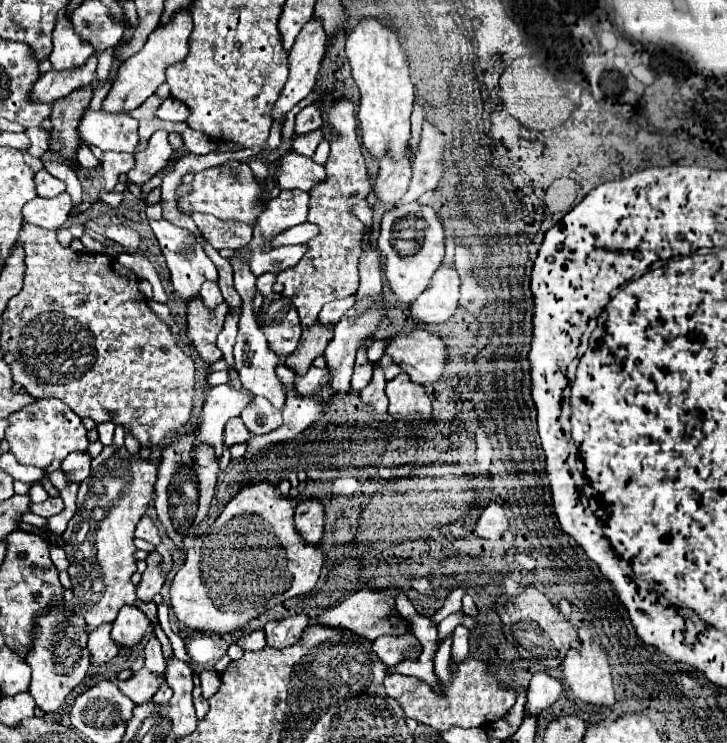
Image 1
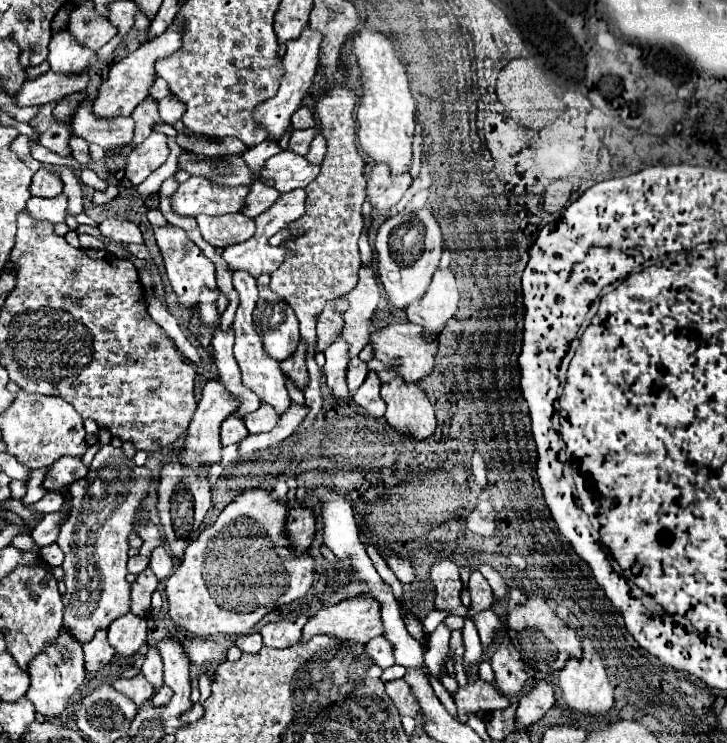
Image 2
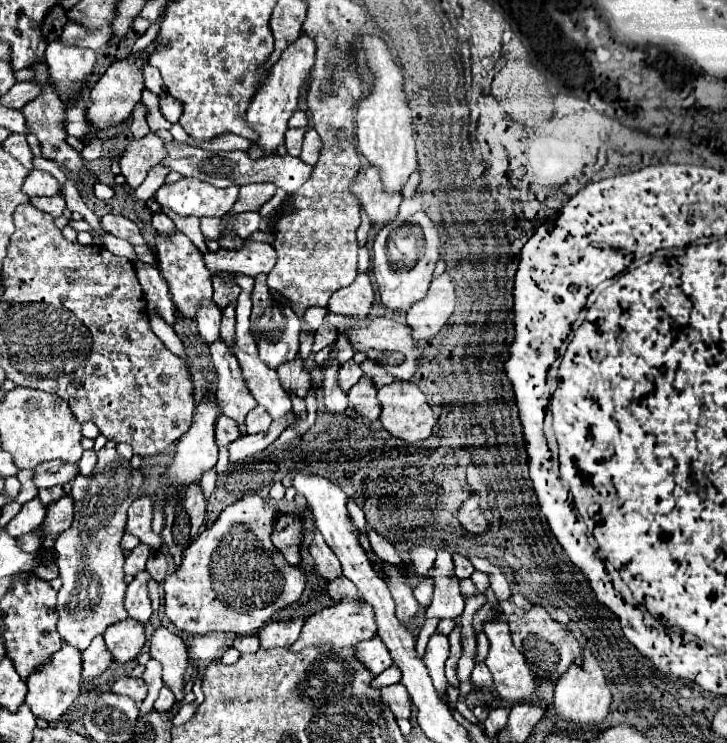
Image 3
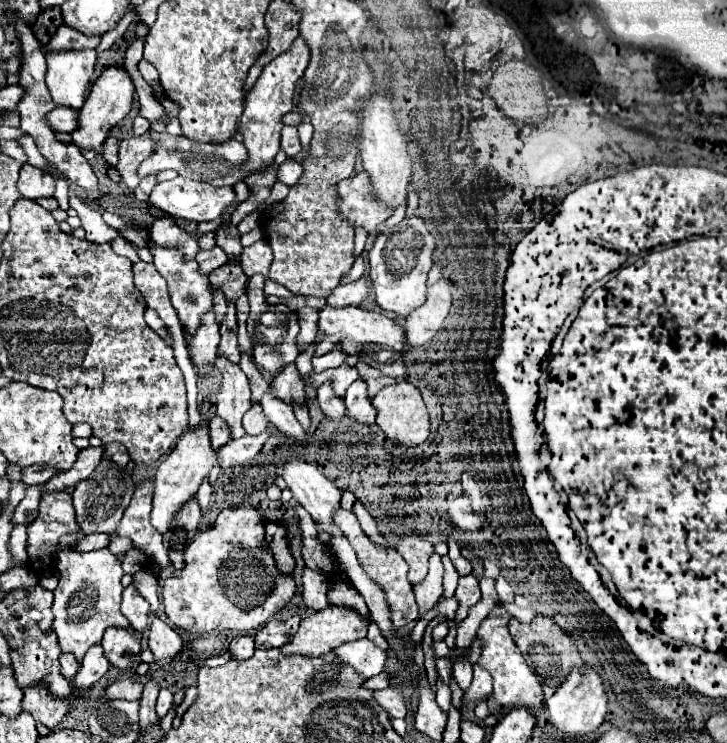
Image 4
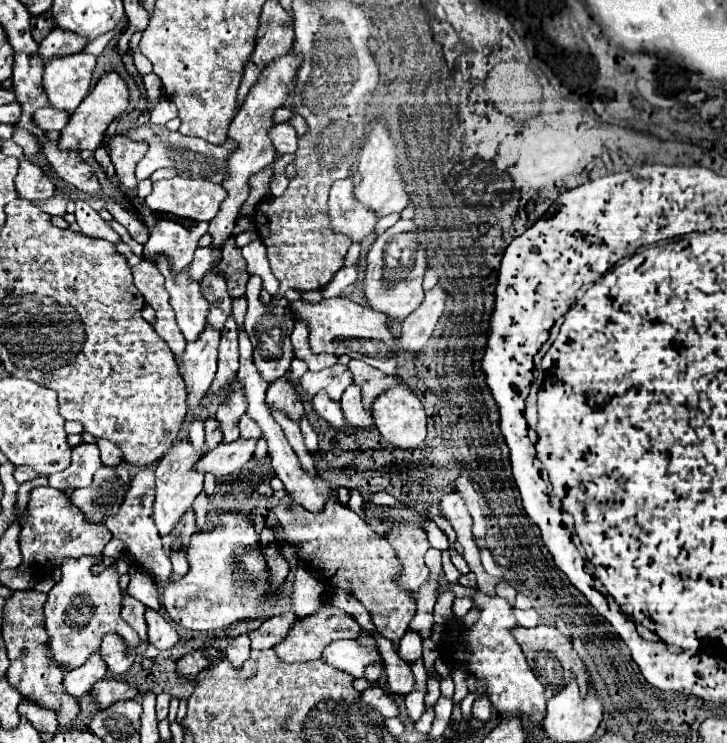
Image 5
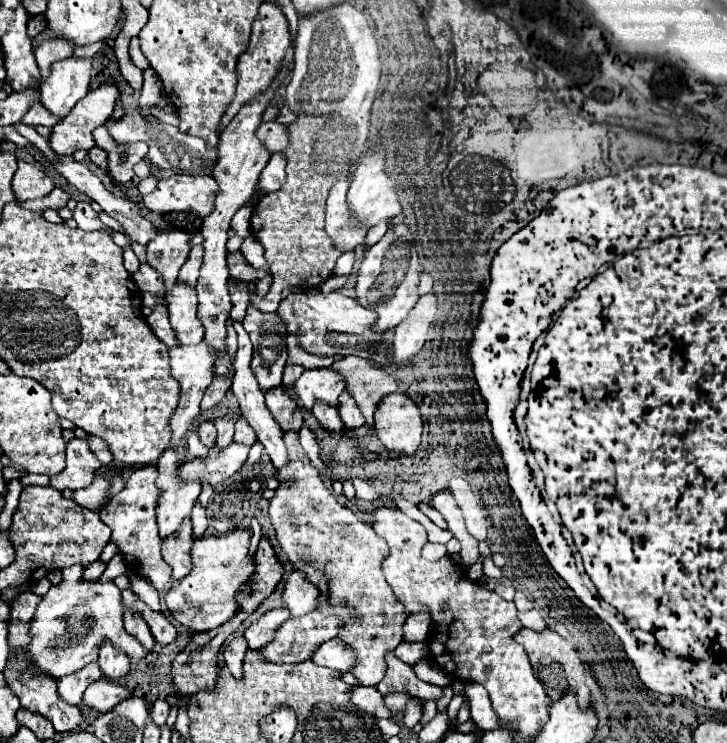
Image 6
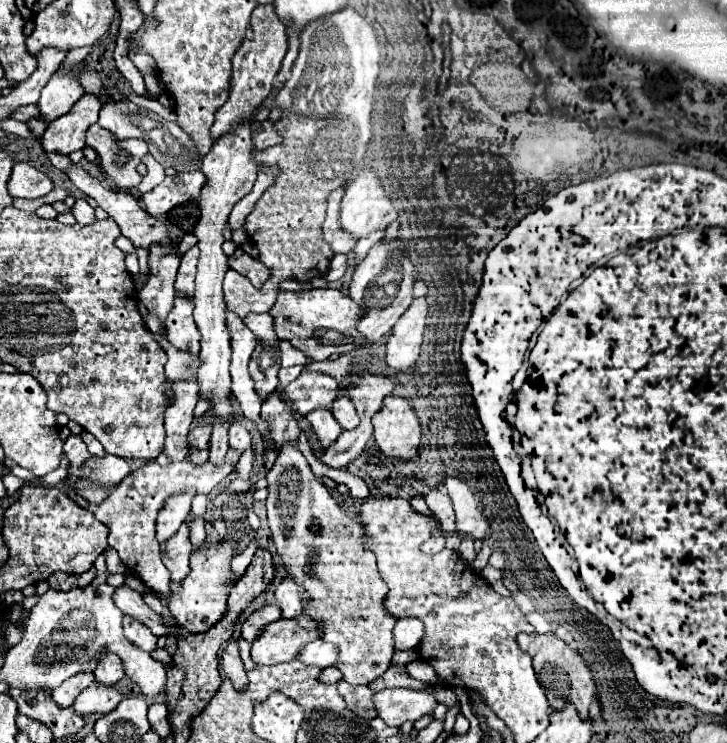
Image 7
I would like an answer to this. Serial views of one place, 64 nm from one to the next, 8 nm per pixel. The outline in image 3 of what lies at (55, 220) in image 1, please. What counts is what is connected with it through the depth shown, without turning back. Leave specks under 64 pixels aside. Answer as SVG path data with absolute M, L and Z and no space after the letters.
M34 196L34 198L30 198L30 204L36 208L36 210L40 210L40 212L46 212L46 214L50 214L52 218L58 218L58 216L62 216L62 212L64 212L64 208L66 208L66 202L64 202L64 196L52 196L52 198L38 198L38 196Z

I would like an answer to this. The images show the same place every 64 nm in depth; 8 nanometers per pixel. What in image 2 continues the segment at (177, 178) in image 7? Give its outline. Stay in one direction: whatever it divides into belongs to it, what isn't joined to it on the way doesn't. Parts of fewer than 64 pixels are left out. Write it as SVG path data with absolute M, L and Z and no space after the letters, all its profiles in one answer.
M192 176L172 194L172 208L182 216L224 216L242 212L250 186L218 186L204 176Z

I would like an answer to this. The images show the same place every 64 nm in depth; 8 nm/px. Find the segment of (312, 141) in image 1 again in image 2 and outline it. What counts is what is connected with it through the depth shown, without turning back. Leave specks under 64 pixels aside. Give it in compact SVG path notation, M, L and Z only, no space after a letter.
M310 128L310 130L294 130L292 132L292 138L288 142L288 148L300 156L306 156L308 154L308 148L310 148L310 142L314 140L314 136L318 134L318 130Z

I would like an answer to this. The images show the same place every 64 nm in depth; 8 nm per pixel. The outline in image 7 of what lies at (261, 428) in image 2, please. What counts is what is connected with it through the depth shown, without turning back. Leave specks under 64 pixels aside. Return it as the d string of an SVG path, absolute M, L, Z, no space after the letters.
M232 424L230 426L230 446L236 450L246 450L252 446L252 436L246 428L242 428L240 424Z

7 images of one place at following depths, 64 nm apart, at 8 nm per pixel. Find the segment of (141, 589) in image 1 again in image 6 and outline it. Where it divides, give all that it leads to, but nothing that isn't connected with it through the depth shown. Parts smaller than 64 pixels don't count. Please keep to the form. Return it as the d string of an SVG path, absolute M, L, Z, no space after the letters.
M126 608L126 610L124 610L124 626L126 626L126 630L128 630L130 634L134 634L134 636L140 640L140 644L142 644L146 650L152 650L152 646L154 646L152 634L150 634L148 624L144 622L144 618L142 618L140 614L136 614L134 610Z

